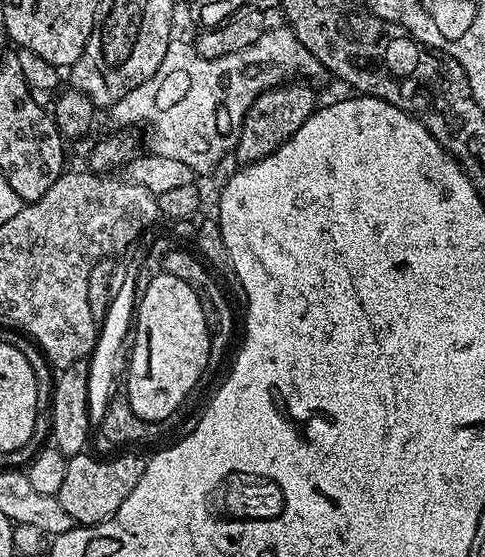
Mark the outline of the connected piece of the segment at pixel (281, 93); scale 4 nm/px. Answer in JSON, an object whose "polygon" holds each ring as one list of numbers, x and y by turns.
{"polygon":[[290,80,284,84,274,84,270,90,264,90,260,96,249,105,249,110,242,117,241,120,241,129,239,130,239,140,237,141,235,147,235,158,238,158,238,163,248,164,250,162,258,162,259,160,263,160,267,156,271,156,271,152,275,152,280,146,287,141,291,136,295,136,295,132,299,132,299,128,302,126,304,122,307,121,308,118,313,114,314,110,318,109,319,101,317,102,317,94,312,90,310,83,305,80]]}

